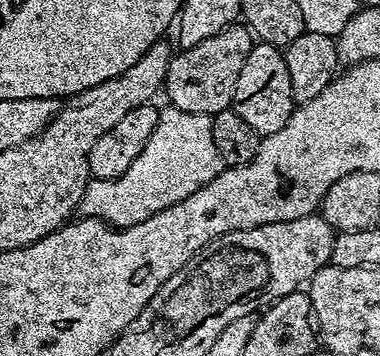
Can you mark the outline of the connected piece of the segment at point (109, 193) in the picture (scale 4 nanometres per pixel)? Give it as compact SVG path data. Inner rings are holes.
M171 105L165 106L160 120L146 141L146 149L138 153L134 165L117 179L92 179L88 184L82 211L85 216L95 217L111 223L113 227L138 225L162 209L170 209L178 201L190 197L202 185L206 185L224 167L218 148L214 145L212 116L186 113Z

